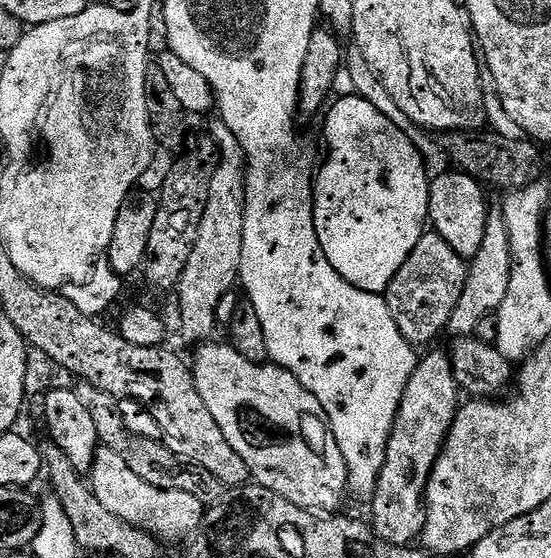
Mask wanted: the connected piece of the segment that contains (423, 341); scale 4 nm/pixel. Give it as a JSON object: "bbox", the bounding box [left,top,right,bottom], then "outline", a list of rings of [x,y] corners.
{"bbox":[385,232,467,345],"outline":[[[424,232],[415,254],[407,260],[405,267],[401,267],[385,294],[389,311],[393,311],[393,319],[410,345],[427,345],[439,332],[442,334],[446,330],[453,307],[457,307],[457,299],[461,299],[465,287],[467,266],[465,258],[457,255],[439,233]]]}

